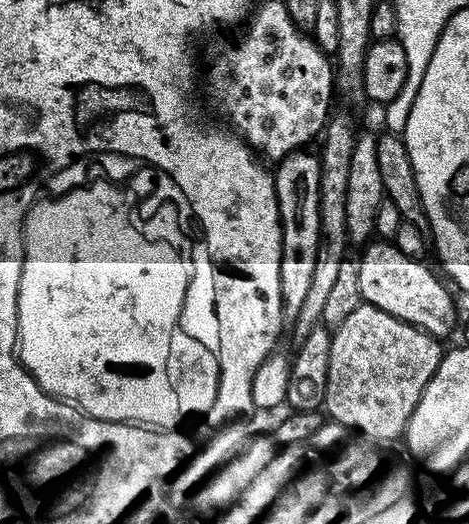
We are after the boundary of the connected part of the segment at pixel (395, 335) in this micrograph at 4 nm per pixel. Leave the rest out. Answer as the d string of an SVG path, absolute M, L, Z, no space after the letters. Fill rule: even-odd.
M361 303L358 310L354 310L354 314L346 317L346 322L342 322L342 326L338 326L332 332L332 345L330 346L330 370L328 371L328 381L326 382L326 398L324 399L323 411L326 413L329 421L341 424L353 433L359 434L361 437L367 438L373 442L388 442L384 440L399 441L404 435L406 426L410 422L410 414L414 414L414 406L418 406L418 402L422 398L422 394L426 390L426 386L430 382L430 378L438 370L440 358L442 355L441 341L437 337L431 336L429 332L424 332L421 328L416 328L413 324L402 322L398 318L394 318L390 314L386 314L386 310L378 310L378 306L373 304Z

